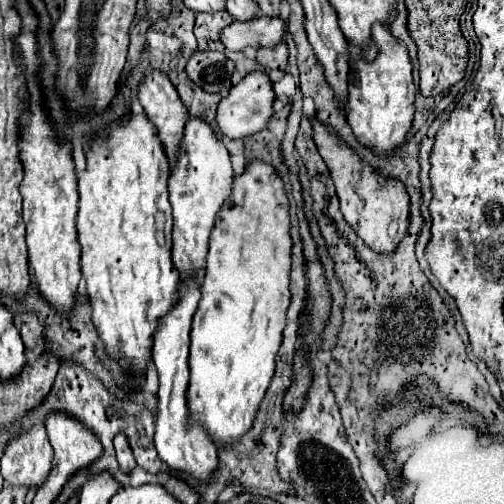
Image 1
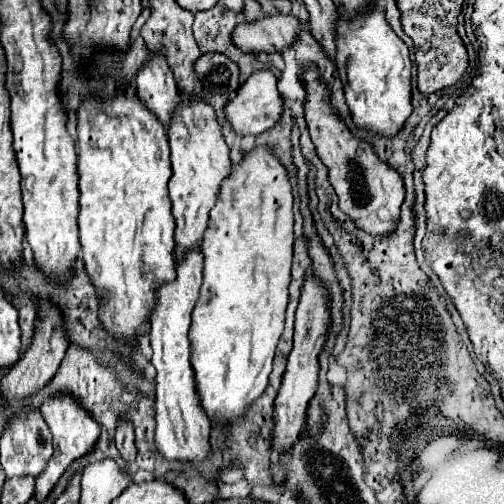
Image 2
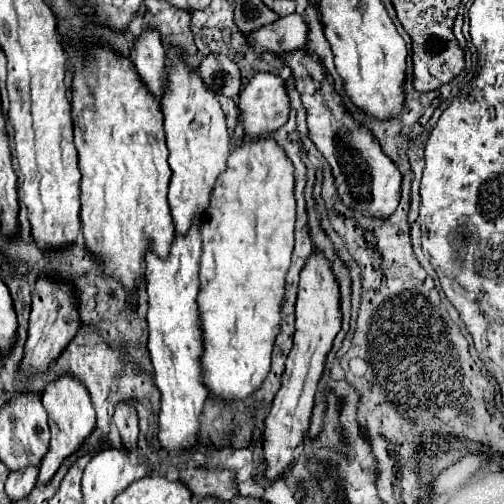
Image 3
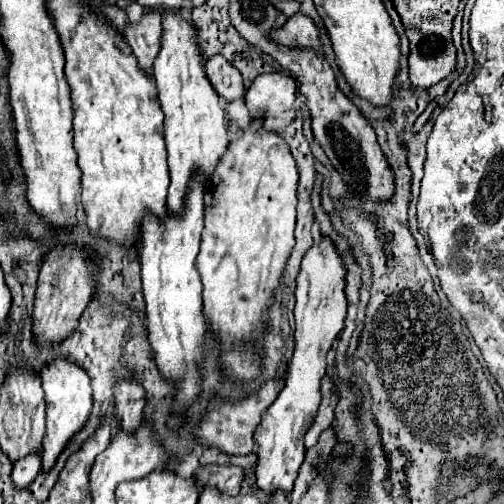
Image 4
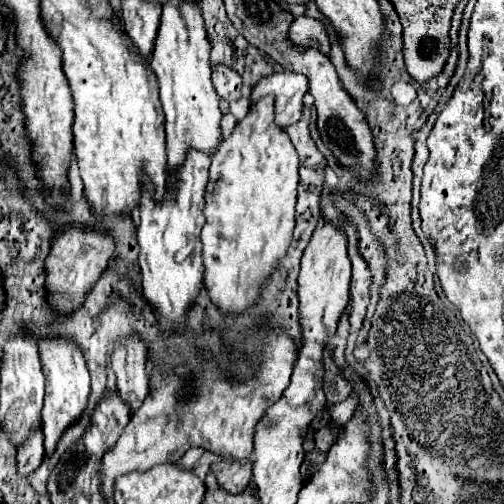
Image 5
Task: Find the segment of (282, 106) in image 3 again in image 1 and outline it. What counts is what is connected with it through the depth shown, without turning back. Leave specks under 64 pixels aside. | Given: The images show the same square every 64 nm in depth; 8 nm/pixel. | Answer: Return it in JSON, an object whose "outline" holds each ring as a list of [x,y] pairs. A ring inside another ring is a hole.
{"outline":[[[250,72],[246,74],[238,84],[234,84],[226,98],[220,100],[218,112],[216,112],[216,124],[220,132],[228,138],[246,138],[254,132],[260,132],[266,128],[270,116],[272,116],[272,102],[274,102],[274,90],[272,82],[266,76],[266,72]]]}

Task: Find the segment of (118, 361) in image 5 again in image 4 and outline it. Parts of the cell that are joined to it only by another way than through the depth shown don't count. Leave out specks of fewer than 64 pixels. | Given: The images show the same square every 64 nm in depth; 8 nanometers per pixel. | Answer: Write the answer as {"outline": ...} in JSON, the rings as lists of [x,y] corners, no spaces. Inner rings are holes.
{"outline":[[[118,380],[116,384],[116,416],[120,418],[122,432],[138,432],[142,422],[142,408],[144,408],[144,390],[132,380]]]}

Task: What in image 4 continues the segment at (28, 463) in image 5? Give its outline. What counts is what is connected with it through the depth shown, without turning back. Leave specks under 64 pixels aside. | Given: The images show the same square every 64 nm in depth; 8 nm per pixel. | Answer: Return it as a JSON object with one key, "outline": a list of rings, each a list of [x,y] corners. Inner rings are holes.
{"outline":[[[28,456],[28,460],[20,460],[20,464],[14,464],[12,470],[12,486],[16,490],[26,490],[38,476],[38,472],[42,470],[42,462],[40,456]]]}

